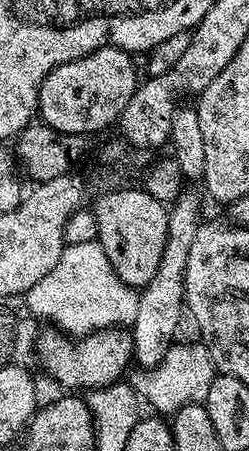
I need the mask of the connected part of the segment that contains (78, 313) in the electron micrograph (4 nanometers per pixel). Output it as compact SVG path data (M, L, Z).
M95 241L66 245L57 266L25 293L25 301L32 317L47 318L61 332L78 338L107 328L131 326L137 317L139 295L120 280L102 246Z

